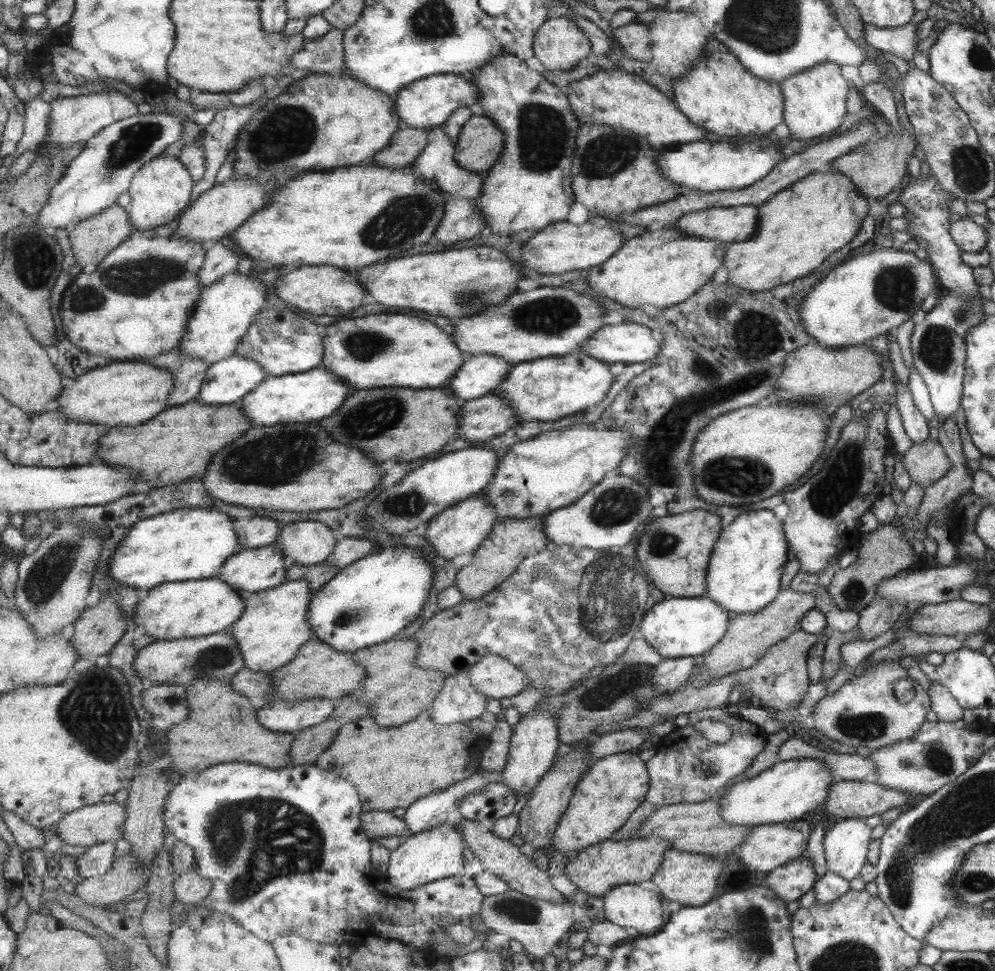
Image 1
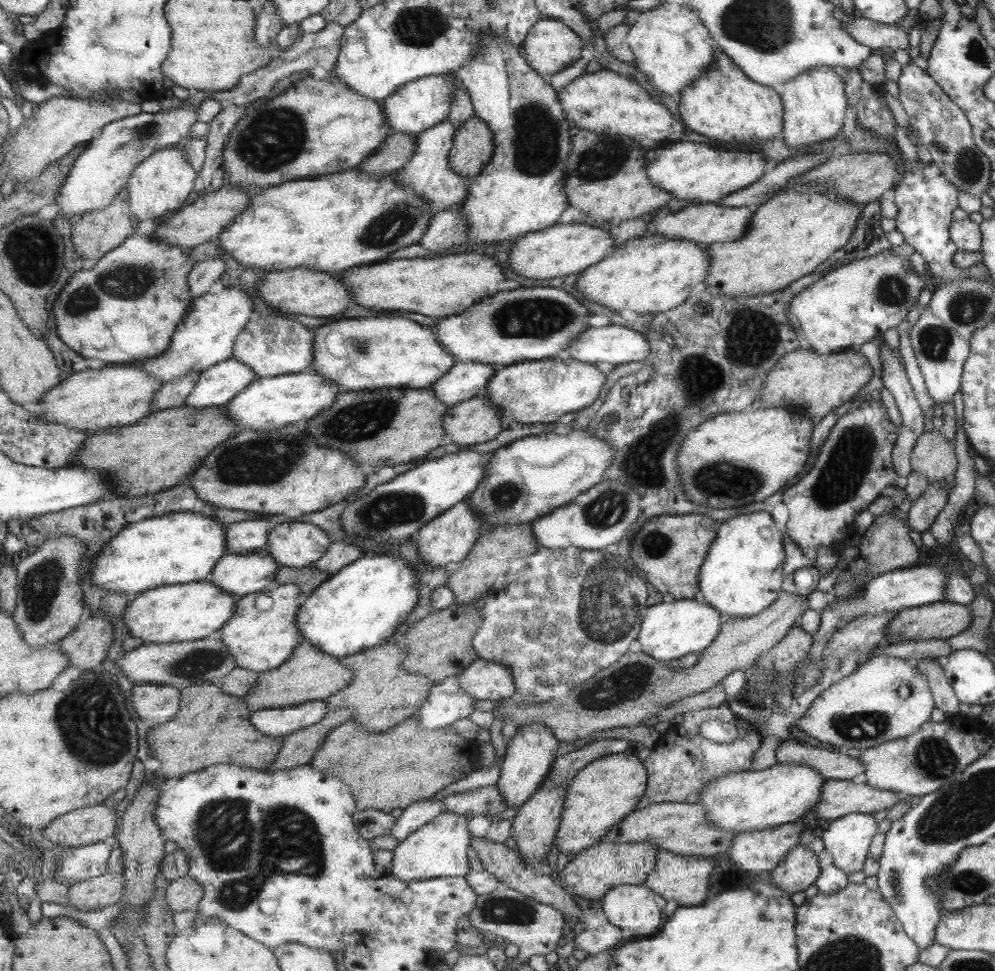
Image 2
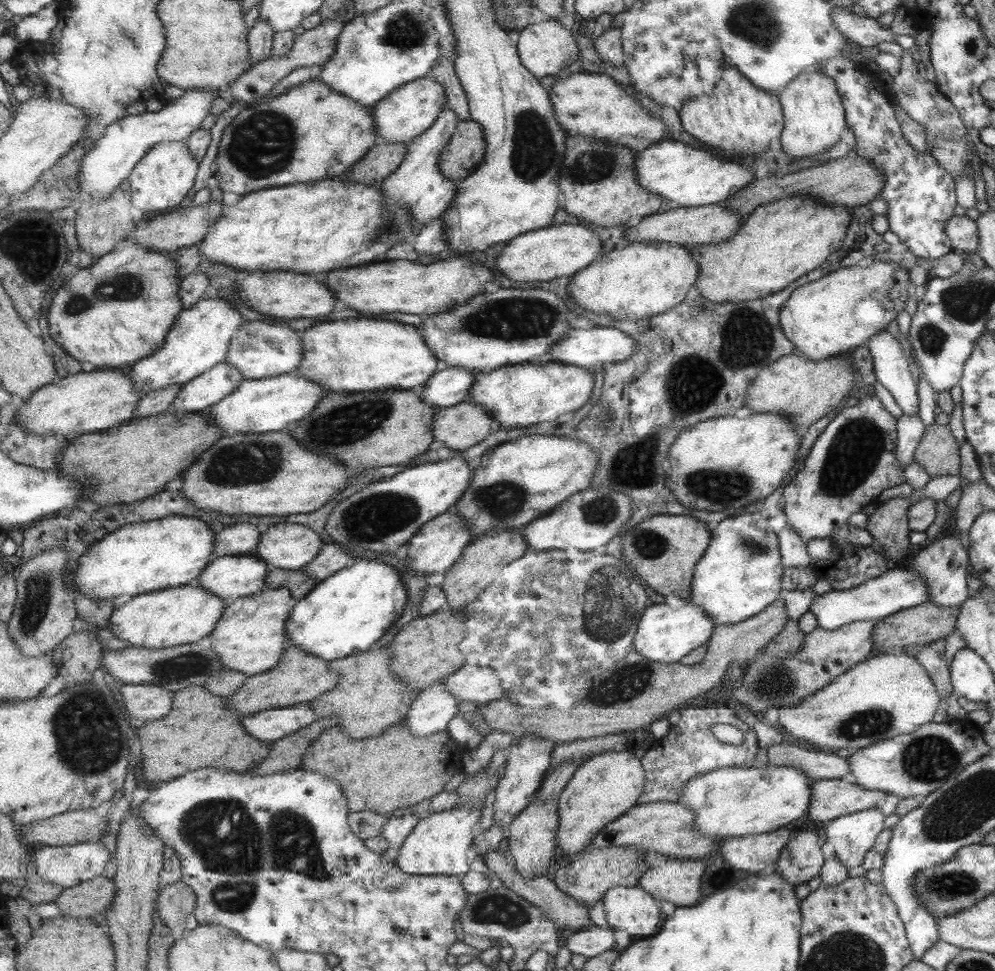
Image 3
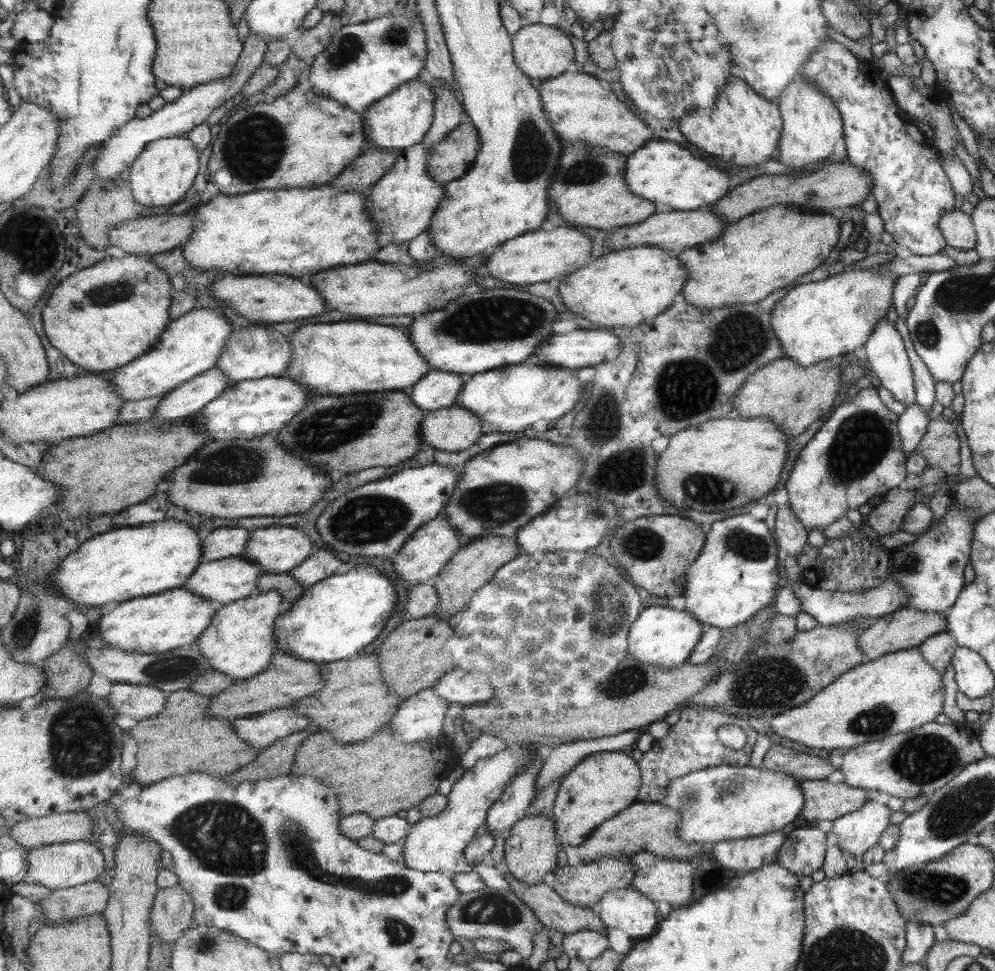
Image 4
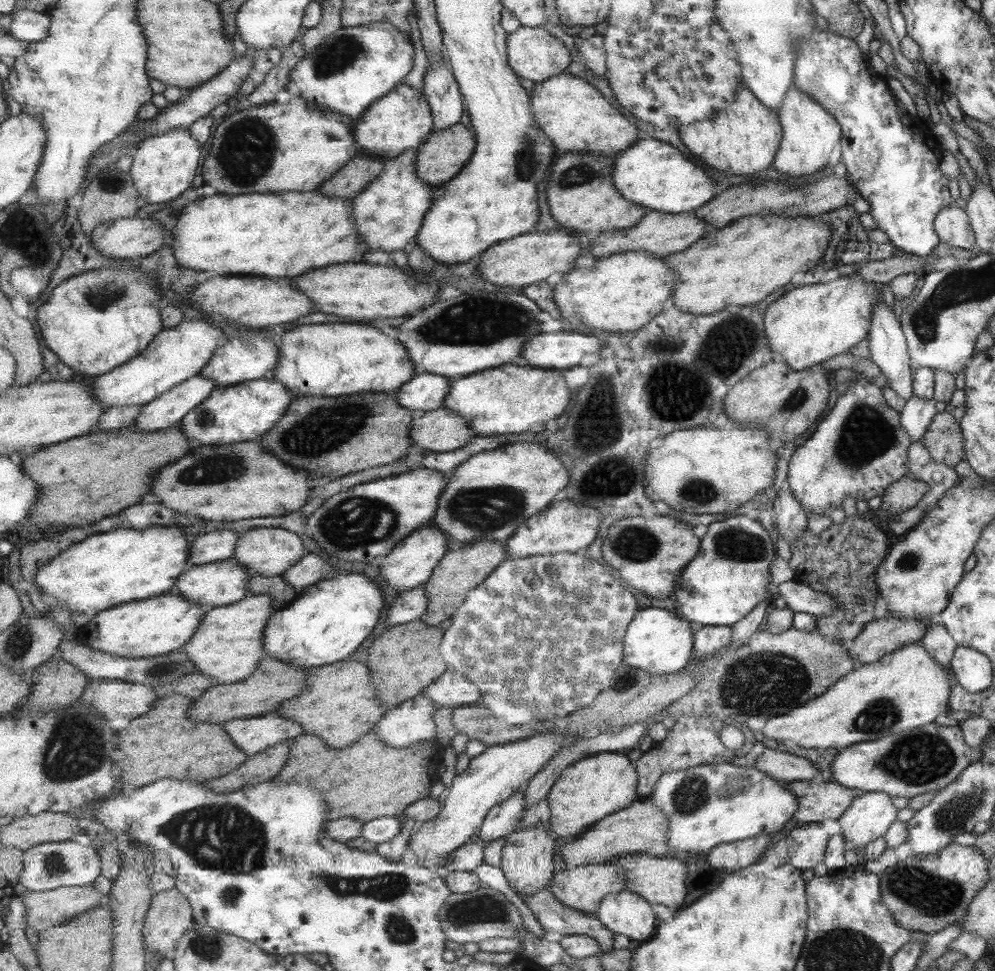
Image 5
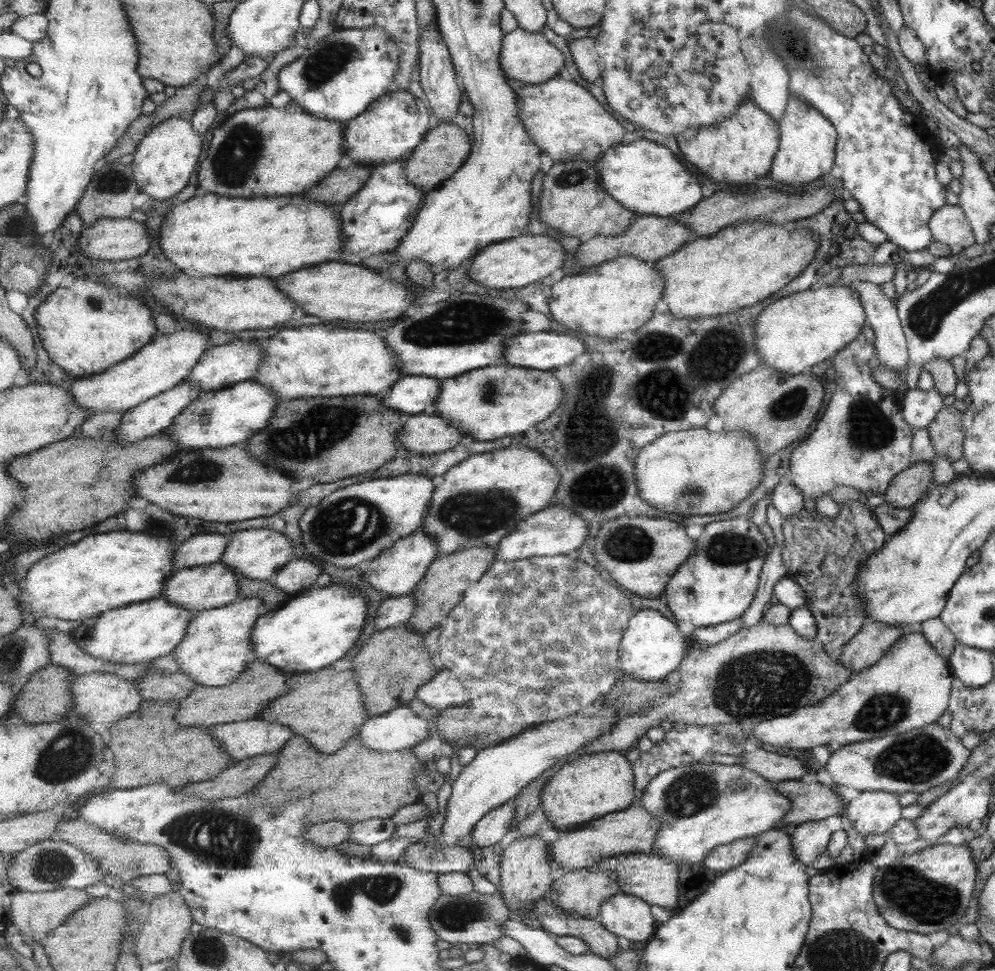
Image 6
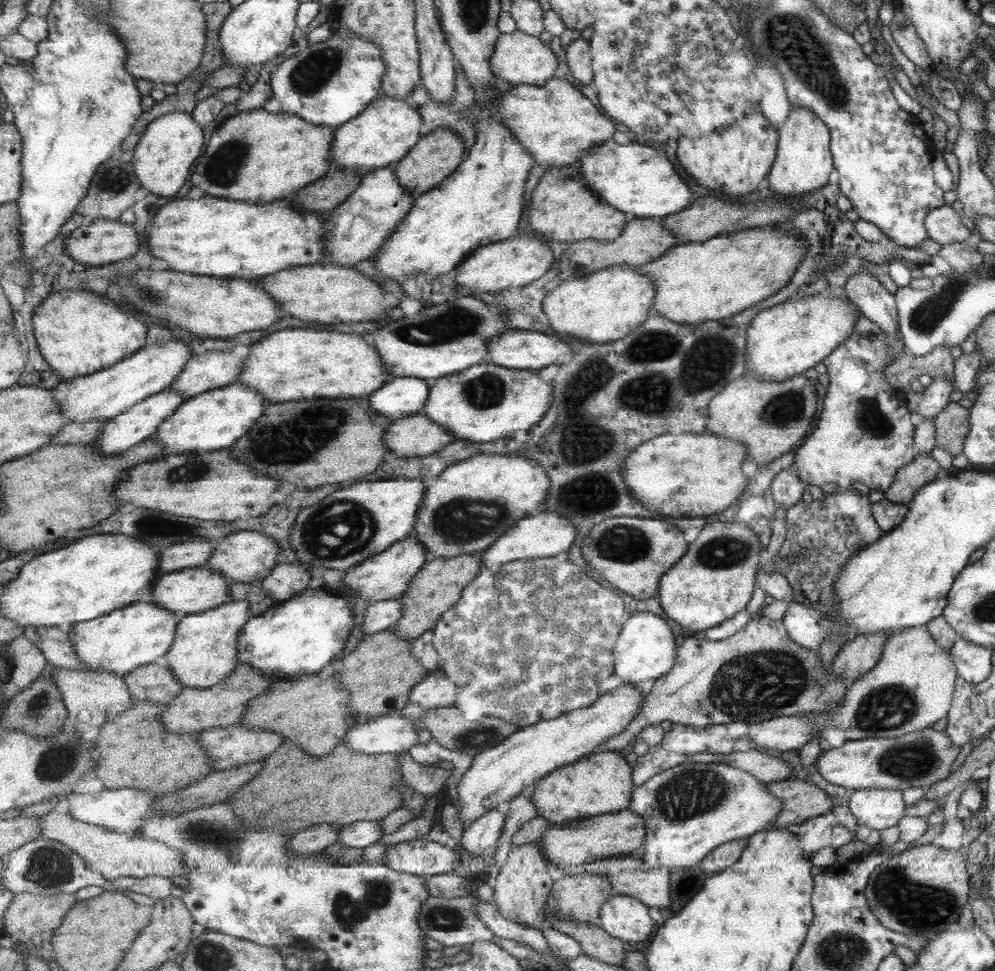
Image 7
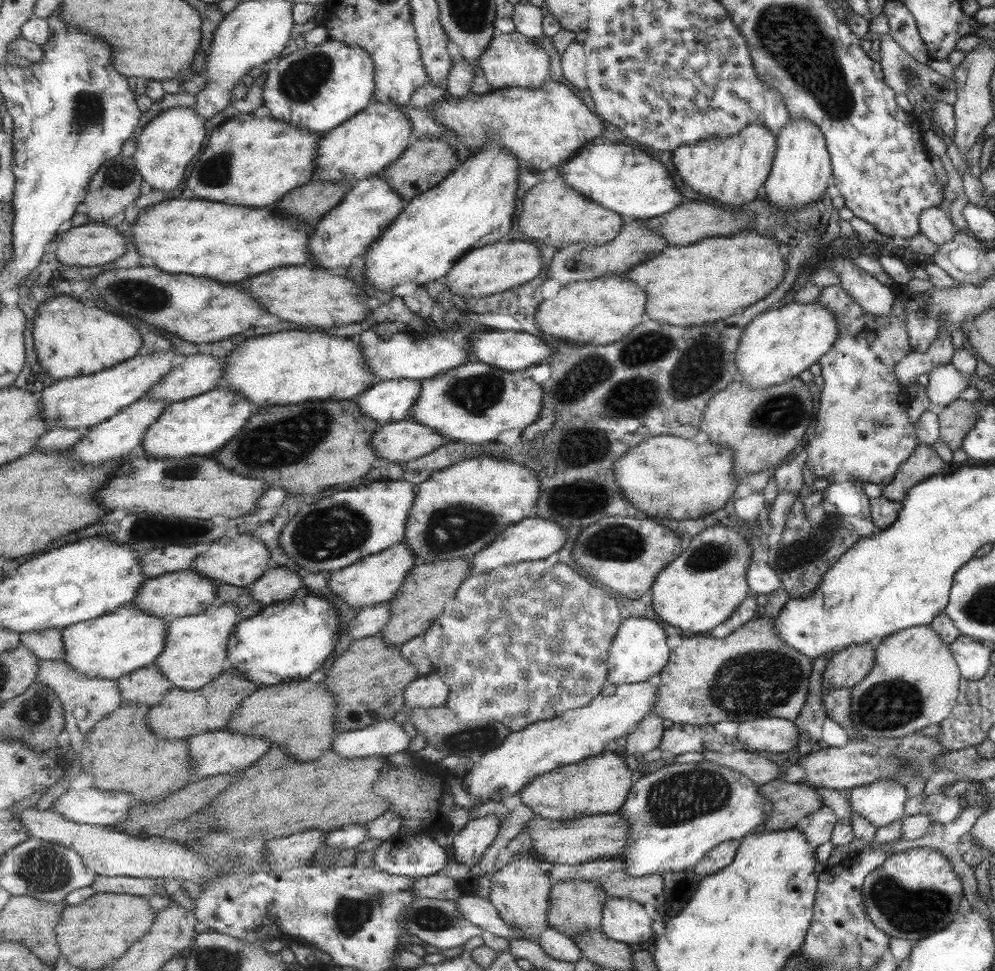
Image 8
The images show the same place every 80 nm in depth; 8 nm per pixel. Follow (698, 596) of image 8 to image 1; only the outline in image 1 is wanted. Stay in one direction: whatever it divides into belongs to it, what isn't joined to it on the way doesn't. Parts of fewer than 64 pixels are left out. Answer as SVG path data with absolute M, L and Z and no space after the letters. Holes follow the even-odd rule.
M758 509L741 512L732 522L723 526L723 536L718 536L706 568L706 590L704 595L722 606L731 615L755 613L766 608L781 590L781 578L789 556L789 545L785 544L784 528L770 510Z

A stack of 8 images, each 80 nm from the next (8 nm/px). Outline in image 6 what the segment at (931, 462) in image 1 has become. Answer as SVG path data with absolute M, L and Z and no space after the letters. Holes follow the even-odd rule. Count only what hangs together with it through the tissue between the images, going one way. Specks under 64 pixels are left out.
M958 405L942 407L933 420L926 426L936 455L948 458L950 462L962 458L962 443L965 439L962 424L963 413Z

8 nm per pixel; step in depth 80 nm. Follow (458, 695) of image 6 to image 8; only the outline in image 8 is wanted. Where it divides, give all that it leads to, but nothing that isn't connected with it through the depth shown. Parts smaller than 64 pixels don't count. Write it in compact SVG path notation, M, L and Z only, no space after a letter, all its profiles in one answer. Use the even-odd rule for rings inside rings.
M434 672L415 680L404 692L405 704L410 709L443 707L449 695L449 685Z

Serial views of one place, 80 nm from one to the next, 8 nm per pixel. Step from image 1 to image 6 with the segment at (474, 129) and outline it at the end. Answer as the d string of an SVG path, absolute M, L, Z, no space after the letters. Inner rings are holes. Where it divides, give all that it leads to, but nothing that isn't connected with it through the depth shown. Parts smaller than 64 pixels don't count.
M455 124L434 125L425 136L425 141L419 144L410 158L405 161L406 180L410 180L411 185L415 185L423 193L438 189L445 180L467 163L473 151L473 143L473 136L467 136L467 132Z

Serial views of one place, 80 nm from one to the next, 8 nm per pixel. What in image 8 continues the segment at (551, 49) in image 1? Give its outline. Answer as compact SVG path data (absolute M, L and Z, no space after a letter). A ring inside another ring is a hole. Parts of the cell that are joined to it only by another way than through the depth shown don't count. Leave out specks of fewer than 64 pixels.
M515 30L512 33L495 35L486 51L478 60L478 68L474 68L476 78L482 78L492 88L531 88L539 90L550 80L551 61L547 51L537 46L535 40Z

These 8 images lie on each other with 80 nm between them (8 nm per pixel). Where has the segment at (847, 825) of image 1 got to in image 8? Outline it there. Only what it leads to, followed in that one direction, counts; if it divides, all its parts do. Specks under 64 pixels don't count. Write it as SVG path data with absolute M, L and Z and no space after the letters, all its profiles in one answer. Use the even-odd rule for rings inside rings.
M881 779L869 784L861 784L861 786L850 788L847 791L851 810L866 818L876 828L891 824L903 816L903 804L905 804L907 796L905 796L905 788L899 786L897 781Z

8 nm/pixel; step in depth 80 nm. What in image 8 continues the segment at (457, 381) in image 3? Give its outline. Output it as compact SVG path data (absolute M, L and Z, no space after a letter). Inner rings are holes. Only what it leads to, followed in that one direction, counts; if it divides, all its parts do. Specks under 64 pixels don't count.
M399 379L379 381L357 396L356 402L365 416L376 420L379 426L382 427L383 425L409 418L411 411L415 408L415 404L417 404L421 391L422 386L419 380Z

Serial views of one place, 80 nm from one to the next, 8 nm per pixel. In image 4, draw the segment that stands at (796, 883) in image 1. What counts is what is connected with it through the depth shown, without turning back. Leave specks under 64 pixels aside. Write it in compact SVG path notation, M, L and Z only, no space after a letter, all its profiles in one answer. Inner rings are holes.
M817 821L816 827L791 829L780 844L777 860L795 876L807 876L815 872L824 861L825 837L831 821Z

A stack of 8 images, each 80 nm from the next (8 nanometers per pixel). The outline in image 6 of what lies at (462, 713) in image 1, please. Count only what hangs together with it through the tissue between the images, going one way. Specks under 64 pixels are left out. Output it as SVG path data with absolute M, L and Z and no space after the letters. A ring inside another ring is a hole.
M407 705L371 717L360 728L357 738L377 752L396 752L412 750L430 737L429 731L433 731L431 722L415 715Z

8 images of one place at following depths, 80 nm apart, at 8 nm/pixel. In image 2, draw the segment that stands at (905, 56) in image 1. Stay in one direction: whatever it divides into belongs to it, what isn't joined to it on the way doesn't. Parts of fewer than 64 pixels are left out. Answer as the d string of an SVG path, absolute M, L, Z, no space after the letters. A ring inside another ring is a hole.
M856 15L843 21L843 30L859 44L870 49L892 52L895 48L912 52L907 45L907 33L897 24L880 23Z

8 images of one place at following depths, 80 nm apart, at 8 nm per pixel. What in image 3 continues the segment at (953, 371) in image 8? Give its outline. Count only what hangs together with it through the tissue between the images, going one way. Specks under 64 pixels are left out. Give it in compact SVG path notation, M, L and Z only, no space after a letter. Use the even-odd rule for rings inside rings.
M917 414L911 416L899 416L897 418L897 450L894 452L901 467L906 467L913 462L914 450L918 447L919 441L926 426L921 422Z

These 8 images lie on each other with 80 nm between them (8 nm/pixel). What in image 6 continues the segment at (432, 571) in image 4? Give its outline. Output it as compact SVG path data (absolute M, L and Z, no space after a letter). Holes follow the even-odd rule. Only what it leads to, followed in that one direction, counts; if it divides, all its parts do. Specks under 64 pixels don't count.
M424 530L398 540L390 549L363 567L362 580L372 585L383 596L399 597L412 594L424 579L430 564L439 556L437 543Z

